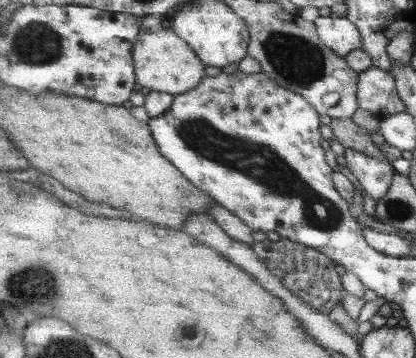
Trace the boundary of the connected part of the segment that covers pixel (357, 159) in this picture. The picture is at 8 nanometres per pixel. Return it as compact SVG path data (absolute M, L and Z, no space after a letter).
M347 148L344 157L347 168L370 197L378 201L388 194L397 173L392 163L378 154L369 155L352 148Z

